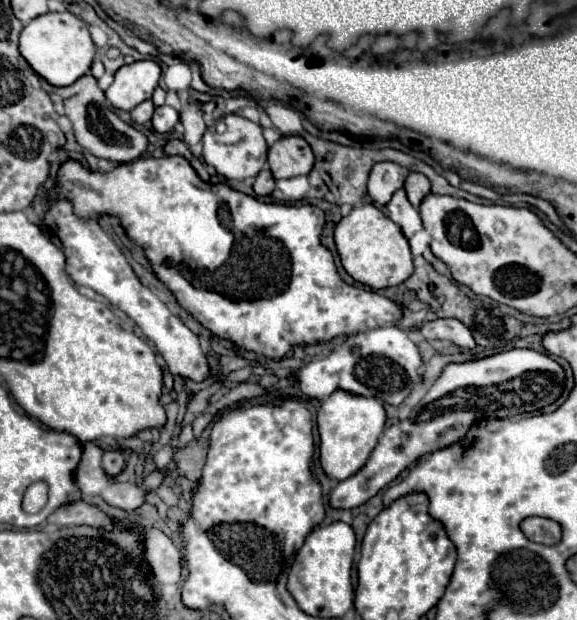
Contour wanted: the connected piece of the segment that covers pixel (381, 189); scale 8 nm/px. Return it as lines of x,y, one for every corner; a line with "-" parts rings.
378,162
370,176
368,176
368,194
372,196
374,202
386,204
392,194
402,188
406,180
406,170
402,172
402,166
396,162

